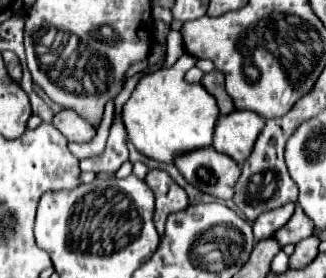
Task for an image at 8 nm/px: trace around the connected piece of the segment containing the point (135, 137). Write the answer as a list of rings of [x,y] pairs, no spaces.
[[[183,54],[177,64],[169,70],[157,70],[151,72],[147,76],[143,76],[137,84],[137,88],[133,90],[131,98],[125,102],[123,106],[123,122],[129,134],[129,142],[145,156],[157,160],[157,162],[165,162],[165,164],[173,164],[177,156],[183,156],[187,152],[199,150],[199,148],[207,148],[213,142],[213,132],[215,132],[215,124],[219,118],[219,108],[217,108],[217,100],[213,100],[213,96],[209,96],[209,92],[205,92],[203,84],[189,84],[183,80],[183,74],[195,64],[195,58],[189,54]]]

